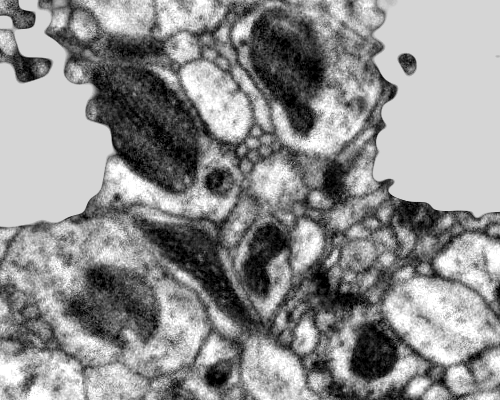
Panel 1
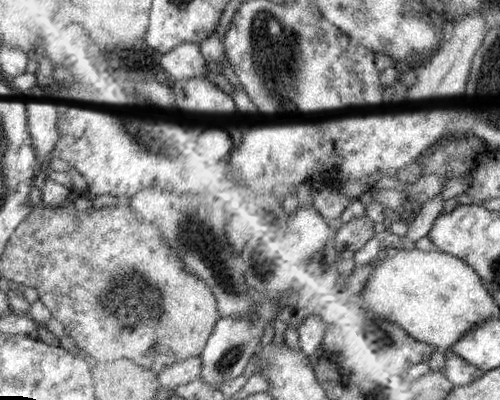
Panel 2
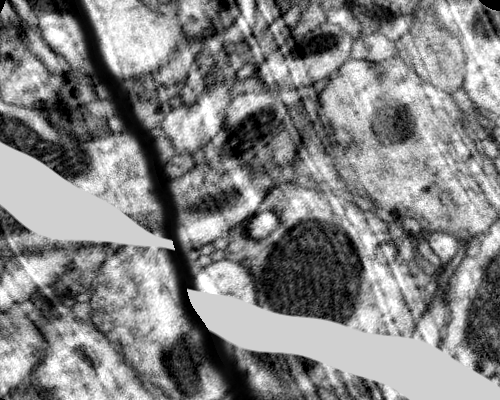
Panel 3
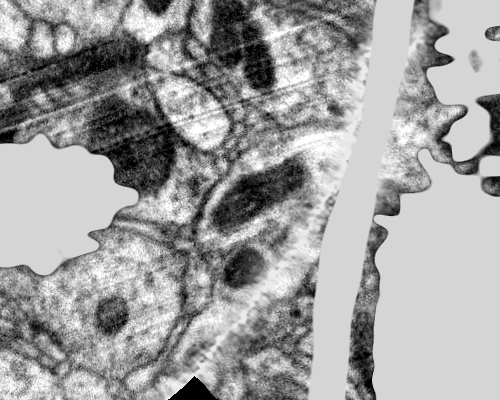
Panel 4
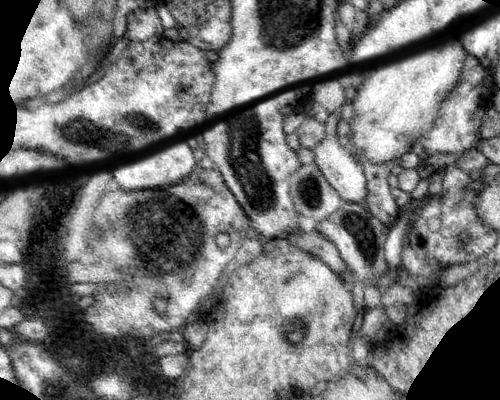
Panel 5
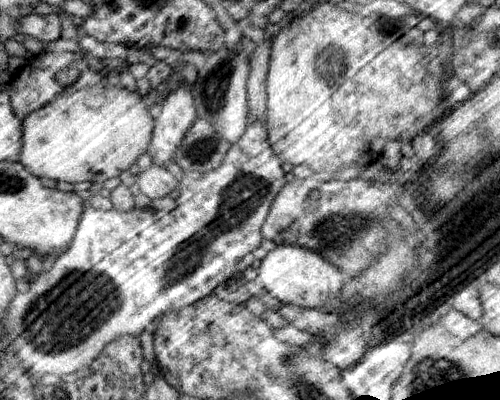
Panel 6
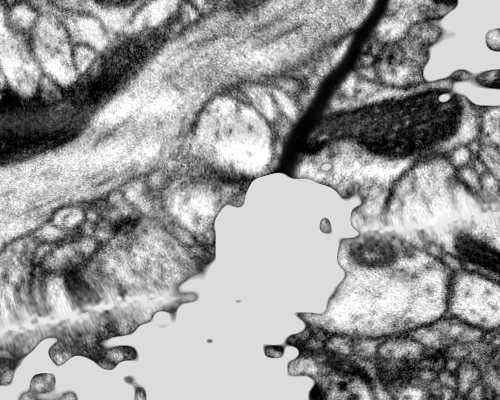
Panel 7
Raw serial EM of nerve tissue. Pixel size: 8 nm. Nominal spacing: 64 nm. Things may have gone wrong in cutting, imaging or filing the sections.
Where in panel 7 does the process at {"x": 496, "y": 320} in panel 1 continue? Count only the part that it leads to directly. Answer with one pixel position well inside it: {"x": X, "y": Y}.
{"x": 373, "y": 290}

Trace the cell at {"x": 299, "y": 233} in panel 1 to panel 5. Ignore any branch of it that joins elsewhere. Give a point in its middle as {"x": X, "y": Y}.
{"x": 339, "y": 164}

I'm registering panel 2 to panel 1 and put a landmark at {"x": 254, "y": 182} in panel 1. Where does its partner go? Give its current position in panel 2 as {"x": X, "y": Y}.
{"x": 250, "y": 147}

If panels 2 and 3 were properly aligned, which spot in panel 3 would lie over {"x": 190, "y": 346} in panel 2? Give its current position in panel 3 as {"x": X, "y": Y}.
{"x": 360, "y": 65}

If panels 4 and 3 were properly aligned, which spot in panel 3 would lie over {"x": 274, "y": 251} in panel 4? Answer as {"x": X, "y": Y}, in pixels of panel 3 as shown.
{"x": 206, "y": 148}

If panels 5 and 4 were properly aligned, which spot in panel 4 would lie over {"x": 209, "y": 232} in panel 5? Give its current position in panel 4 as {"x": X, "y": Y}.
{"x": 157, "y": 190}

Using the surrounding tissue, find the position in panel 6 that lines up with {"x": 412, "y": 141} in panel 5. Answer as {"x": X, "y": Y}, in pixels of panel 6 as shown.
{"x": 102, "y": 95}

